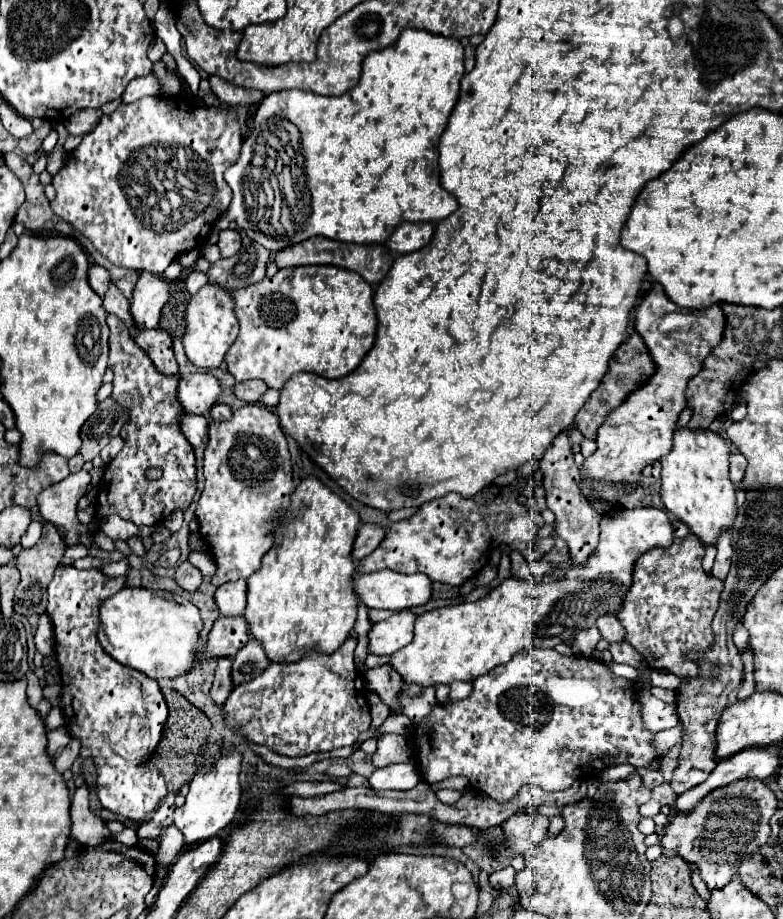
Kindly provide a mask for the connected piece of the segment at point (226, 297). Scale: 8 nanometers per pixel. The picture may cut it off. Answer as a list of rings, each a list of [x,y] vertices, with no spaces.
[[[206,284],[192,296],[186,308],[186,332],[182,336],[184,352],[196,368],[218,368],[224,354],[238,336],[238,320],[234,316],[234,300],[228,290]]]

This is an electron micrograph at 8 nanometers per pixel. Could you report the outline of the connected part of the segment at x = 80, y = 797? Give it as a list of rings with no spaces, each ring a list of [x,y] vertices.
[[[86,786],[78,788],[72,798],[70,808],[70,838],[84,844],[84,846],[100,846],[100,842],[106,842],[110,838],[110,830],[106,828],[106,822],[102,822],[98,816],[94,816],[88,808],[88,790]]]

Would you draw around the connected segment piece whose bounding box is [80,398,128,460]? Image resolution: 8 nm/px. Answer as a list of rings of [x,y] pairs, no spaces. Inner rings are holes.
[[[114,398],[102,400],[80,432],[82,438],[80,454],[84,456],[84,460],[94,460],[100,454],[100,450],[114,436],[120,434],[126,422],[128,422],[128,410],[124,410]]]

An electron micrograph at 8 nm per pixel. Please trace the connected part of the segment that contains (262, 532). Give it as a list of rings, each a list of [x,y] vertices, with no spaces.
[[[244,404],[232,412],[230,420],[210,422],[204,450],[204,490],[196,506],[196,518],[200,524],[198,532],[218,568],[210,580],[214,586],[222,586],[224,582],[238,578],[246,580],[260,568],[262,556],[274,546],[274,522],[284,516],[284,510],[288,510],[292,490],[294,480],[290,452],[276,414],[260,404]]]

